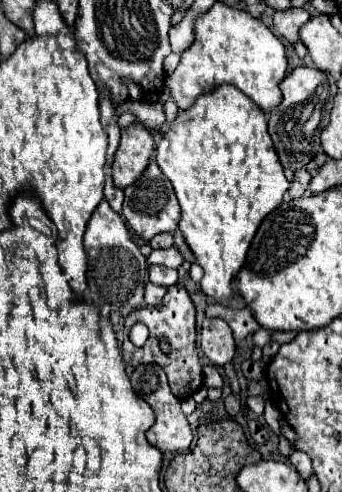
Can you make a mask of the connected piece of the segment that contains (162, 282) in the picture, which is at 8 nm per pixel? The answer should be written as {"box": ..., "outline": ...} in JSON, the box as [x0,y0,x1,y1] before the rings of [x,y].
{"box":[150,266,178,286],"outline":[[[150,266],[150,282],[158,284],[158,286],[174,286],[178,282],[178,272],[174,268],[166,268],[166,266]]]}

